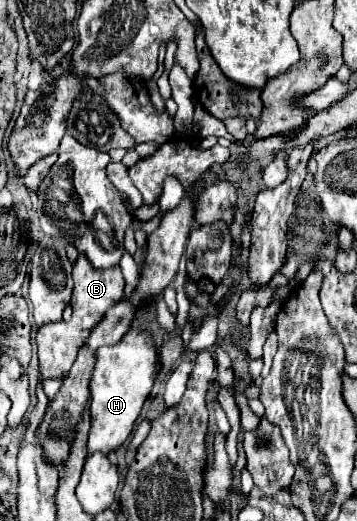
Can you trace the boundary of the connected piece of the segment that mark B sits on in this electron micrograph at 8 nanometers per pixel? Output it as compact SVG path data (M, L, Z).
M78 255L74 263L74 291L72 291L72 319L68 323L46 323L36 333L38 343L38 361L40 361L40 377L42 379L64 379L70 367L76 361L78 349L86 343L94 325L106 315L106 311L124 299L124 277L118 267L112 269L94 269L86 257Z

